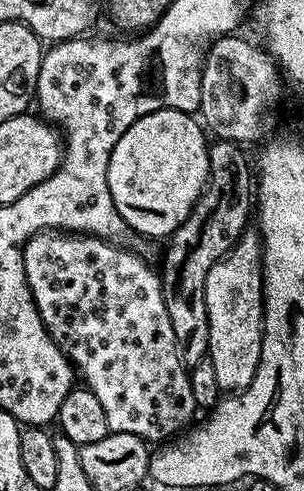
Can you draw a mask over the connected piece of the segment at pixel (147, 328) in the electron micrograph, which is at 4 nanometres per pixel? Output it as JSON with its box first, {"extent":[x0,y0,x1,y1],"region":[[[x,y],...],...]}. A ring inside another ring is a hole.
{"extent":[25,230,198,442],"region":[[[42,230],[36,232],[25,243],[25,273],[29,289],[33,295],[35,306],[41,315],[43,326],[51,334],[51,338],[57,343],[61,352],[73,364],[74,369],[83,379],[84,387],[99,398],[103,410],[107,414],[107,426],[110,432],[126,432],[140,436],[146,442],[165,442],[176,437],[186,427],[185,423],[192,418],[193,412],[198,411],[195,402],[195,394],[191,394],[191,382],[189,381],[190,369],[181,359],[181,351],[177,349],[175,338],[175,326],[171,326],[171,317],[167,314],[167,306],[163,302],[161,293],[161,278],[156,267],[153,268],[141,256],[136,256],[129,248],[121,248],[120,243],[111,240],[102,240],[100,236],[87,236],[84,234],[70,234],[60,230]]]}

